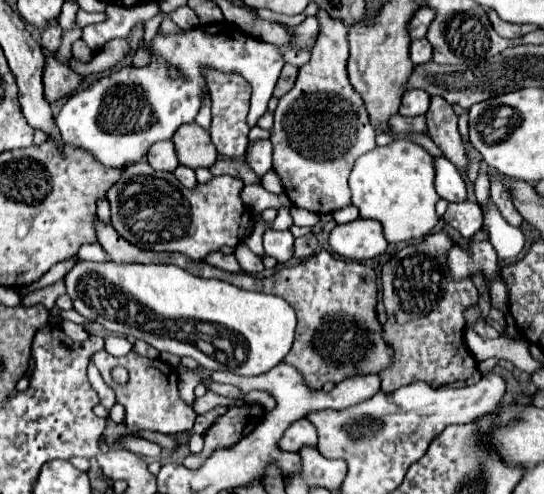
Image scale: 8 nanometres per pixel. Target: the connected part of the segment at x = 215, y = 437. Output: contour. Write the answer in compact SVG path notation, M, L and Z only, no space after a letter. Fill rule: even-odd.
M243 404L229 408L223 416L219 416L209 430L203 432L203 452L201 454L189 454L183 464L189 470L197 470L203 466L203 462L217 450L217 448L229 448L243 440L265 416L265 408L261 404Z

